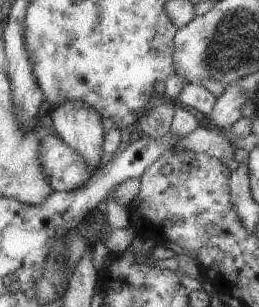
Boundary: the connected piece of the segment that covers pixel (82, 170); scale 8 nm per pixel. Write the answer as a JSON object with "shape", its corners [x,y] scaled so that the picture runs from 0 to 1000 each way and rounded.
{"shape":[[[158,436],[158,531],[197,609],[270,625],[320,609],[359,577],[363,550],[332,518],[266,479],[224,440]]]}

